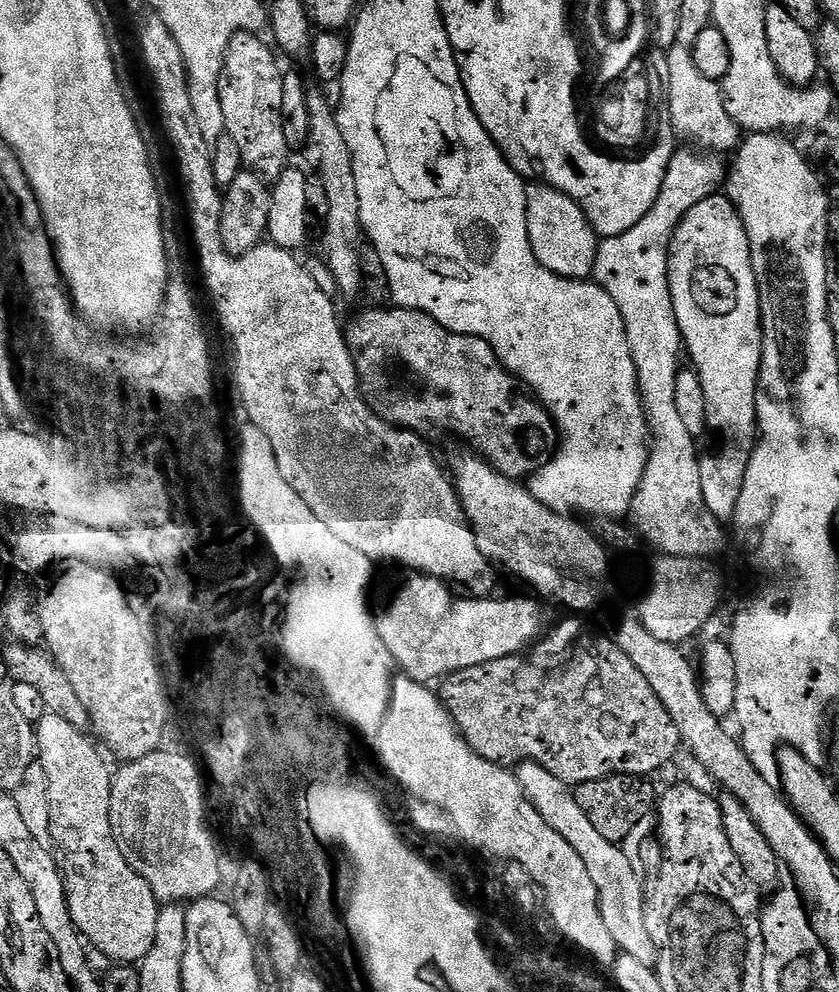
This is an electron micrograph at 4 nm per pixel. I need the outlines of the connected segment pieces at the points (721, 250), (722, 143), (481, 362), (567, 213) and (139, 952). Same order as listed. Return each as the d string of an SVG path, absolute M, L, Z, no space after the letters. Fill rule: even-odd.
M715 194L702 202L682 218L672 244L669 246L668 276L670 297L674 315L681 332L686 356L696 369L702 382L702 394L706 394L706 418L708 432L713 436L712 449L701 459L702 496L706 506L716 518L727 521L738 506L746 470L756 450L758 425L756 422L756 387L762 366L764 323L760 320L760 284L752 265L752 246L748 241L746 226L740 210L724 194Z
M673 43L672 47L667 49L667 53L670 66L668 118L672 121L673 129L681 137L684 135L697 140L700 143L697 145L713 153L725 154L724 152L728 151L731 153L741 143L742 129L736 125L734 118L730 118L726 110L723 87L717 81L706 78L702 70L698 70L689 45Z
M391 307L364 312L346 328L348 349L352 351L356 377L360 379L360 392L375 416L395 428L424 430L420 428L433 424L436 428L445 428L460 436L473 436L480 440L479 451L488 463L500 475L509 476L515 481L531 477L533 472L544 468L557 455L558 433L548 409L534 402L531 395L524 396L524 381L516 379L504 367L485 340L452 332L425 312L413 308Z
M543 182L526 187L526 218L530 246L542 266L567 280L587 280L595 270L598 237L586 214L566 194Z
M46 714L35 725L35 734L38 762L44 767L50 794L52 842L57 849L60 847L58 856L62 861L64 889L68 892L68 905L76 929L93 949L96 947L112 962L140 962L155 940L161 905L148 883L128 865L126 858L122 858L122 850L118 850L116 845L110 826L113 773L108 773L99 750L84 737L87 735L81 729L70 726L66 718Z

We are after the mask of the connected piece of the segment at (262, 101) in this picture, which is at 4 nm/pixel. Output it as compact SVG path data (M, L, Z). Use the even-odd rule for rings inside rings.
M238 32L230 42L220 75L220 101L225 133L238 142L241 161L262 177L277 178L290 164L290 149L282 130L284 72L276 61L277 53L258 37L256 32Z

